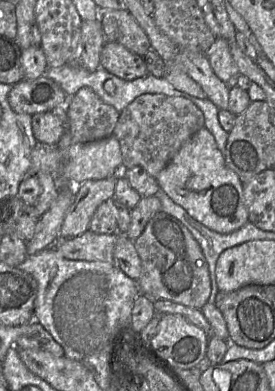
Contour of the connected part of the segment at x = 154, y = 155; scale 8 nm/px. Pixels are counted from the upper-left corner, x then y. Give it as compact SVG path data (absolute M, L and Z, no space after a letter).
M159 93L136 97L119 113L113 131L120 144L122 169L140 166L156 178L182 145L203 127L204 115L189 99Z

